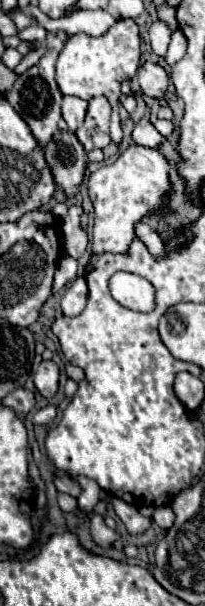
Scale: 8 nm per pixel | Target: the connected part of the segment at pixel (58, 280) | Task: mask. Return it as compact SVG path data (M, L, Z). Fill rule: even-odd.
M63 256L59 260L59 266L57 266L57 272L53 278L53 294L59 294L69 282L73 282L77 278L77 272L79 272L77 260L71 256Z

